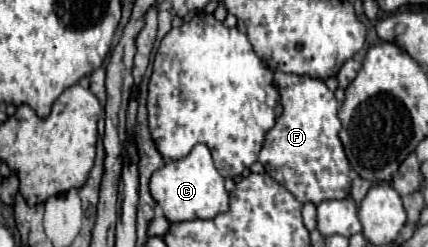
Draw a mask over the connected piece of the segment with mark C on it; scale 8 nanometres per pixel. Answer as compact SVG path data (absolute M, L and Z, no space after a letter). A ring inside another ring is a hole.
M197 144L185 158L167 162L155 176L151 176L151 194L155 202L163 208L163 214L169 222L183 220L211 220L221 212L229 210L229 194L225 190L223 176L217 172L211 150L205 144Z

